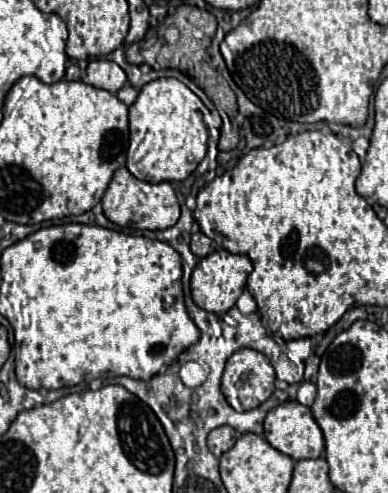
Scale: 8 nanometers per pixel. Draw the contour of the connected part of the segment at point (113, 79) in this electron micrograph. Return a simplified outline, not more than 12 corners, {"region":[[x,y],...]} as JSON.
{"region":[[114,61],[88,63],[86,83],[116,93],[128,83]]}

